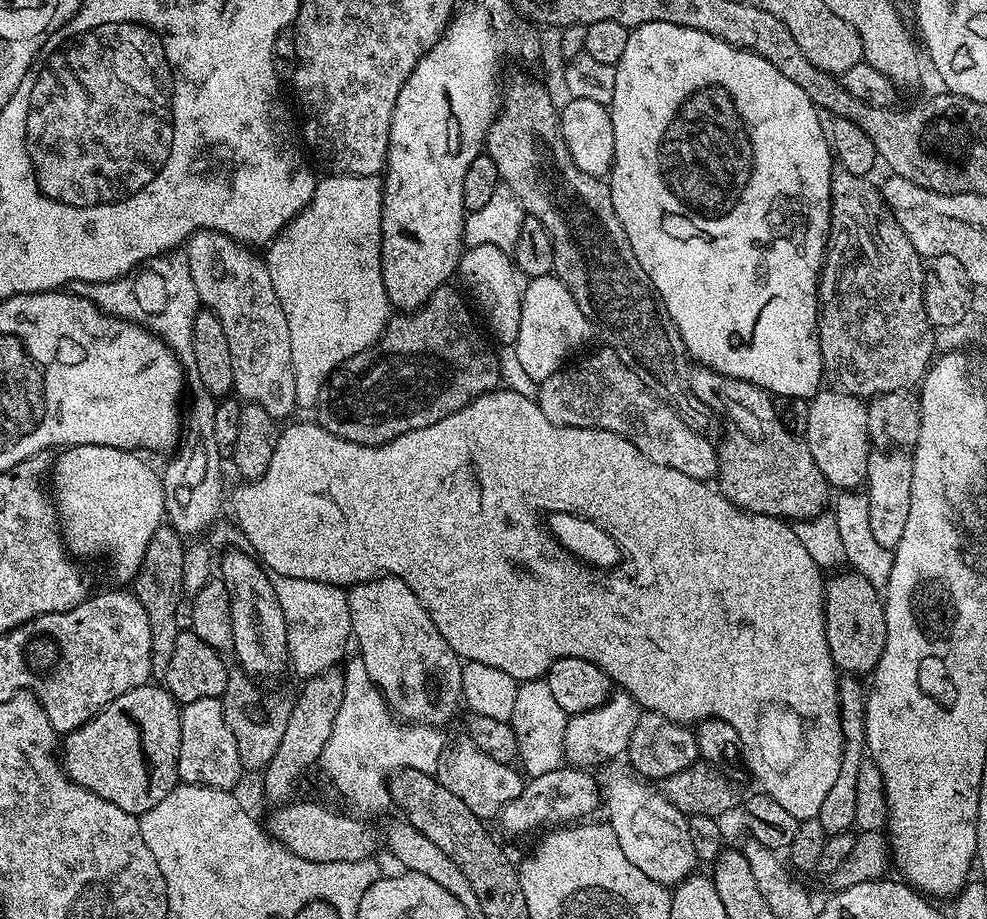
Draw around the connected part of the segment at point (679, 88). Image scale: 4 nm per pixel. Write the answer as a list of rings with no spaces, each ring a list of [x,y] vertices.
[[[646,22],[631,29],[626,51],[614,67],[614,98],[610,105],[614,122],[614,162],[606,183],[614,202],[614,214],[618,214],[618,222],[622,222],[626,238],[630,238],[630,246],[642,270],[652,277],[674,326],[678,326],[685,353],[697,365],[712,368],[724,376],[757,384],[769,394],[799,396],[805,391],[803,388],[819,389],[822,384],[820,379],[825,379],[826,369],[820,349],[818,289],[832,213],[830,182],[834,153],[826,135],[826,124],[820,121],[821,113],[816,103],[806,94],[806,90],[790,82],[782,70],[774,70],[766,58],[746,48],[735,48],[733,44],[702,30],[674,26],[674,22]]]

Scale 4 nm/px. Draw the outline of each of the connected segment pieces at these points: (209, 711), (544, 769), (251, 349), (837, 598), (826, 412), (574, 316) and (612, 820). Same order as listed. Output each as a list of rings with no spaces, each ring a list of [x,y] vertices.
[[[198,698],[180,709],[180,749],[178,780],[181,784],[197,784],[207,788],[235,789],[242,777],[238,745],[226,726],[224,701],[221,698]]]
[[[545,679],[526,680],[519,683],[517,688],[518,695],[514,701],[509,724],[518,740],[519,765],[527,777],[534,778],[541,774],[548,774],[551,770],[563,765],[565,726],[568,715],[555,701],[554,694],[551,693]]]
[[[202,228],[186,241],[186,259],[190,266],[190,278],[194,278],[194,290],[201,305],[213,312],[226,332],[233,363],[233,389],[241,401],[257,404],[266,414],[277,418],[297,411],[294,398],[294,370],[290,358],[290,326],[286,314],[274,294],[274,282],[270,282],[270,270],[263,259],[255,256],[249,245],[230,238],[225,232]]]
[[[845,570],[837,571],[837,576],[829,575],[824,585],[824,625],[826,626],[826,642],[830,646],[832,660],[841,673],[851,674],[856,678],[867,677],[878,666],[878,658],[882,658],[882,646],[886,646],[886,614],[881,593],[862,574]]]
[[[840,388],[817,391],[809,401],[809,421],[804,435],[811,456],[822,470],[831,487],[838,490],[854,490],[866,480],[872,443],[869,438],[867,403]]]
[[[555,274],[531,277],[523,285],[523,290],[522,326],[518,326],[518,338],[514,345],[516,364],[533,382],[539,382],[550,378],[550,374],[563,368],[581,351],[579,348],[587,342],[588,335],[593,335],[594,325],[586,318],[586,314],[582,314],[582,310],[578,310],[578,302],[574,302],[574,294],[570,294],[570,290]]]
[[[631,767],[608,768],[602,782],[602,808],[608,811],[607,823],[611,824],[622,846],[622,854],[654,882],[665,886],[675,886],[693,875],[698,861],[694,845],[690,843],[688,817],[679,812],[663,792],[657,790],[649,781],[635,775]]]

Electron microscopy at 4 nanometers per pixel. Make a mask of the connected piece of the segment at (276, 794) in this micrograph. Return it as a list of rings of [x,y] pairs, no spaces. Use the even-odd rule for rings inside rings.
[[[339,667],[326,669],[325,672],[305,679],[300,685],[300,693],[294,696],[290,722],[286,722],[286,734],[282,734],[282,742],[270,758],[270,762],[263,768],[264,796],[272,803],[272,806],[287,804],[293,799],[296,787],[300,784],[311,764],[319,761],[322,750],[330,738],[330,730],[335,715],[338,714],[338,706],[342,702],[342,686],[344,685],[344,673]]]

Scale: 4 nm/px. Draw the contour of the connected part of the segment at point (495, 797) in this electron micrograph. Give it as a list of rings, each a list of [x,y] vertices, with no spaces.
[[[467,738],[456,740],[453,744],[452,741],[445,743],[434,775],[442,786],[446,786],[446,790],[462,798],[462,802],[466,802],[466,806],[470,806],[470,810],[474,810],[474,814],[485,822],[491,821],[491,816],[492,819],[499,817],[504,807],[522,794],[526,783],[525,777],[513,765],[498,762],[498,758],[492,758],[486,750]]]

